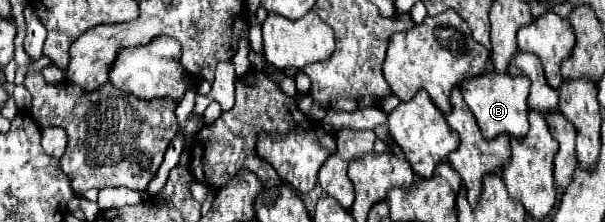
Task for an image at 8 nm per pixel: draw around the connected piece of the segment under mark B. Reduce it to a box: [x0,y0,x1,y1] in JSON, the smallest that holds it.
[461,72,529,140]

